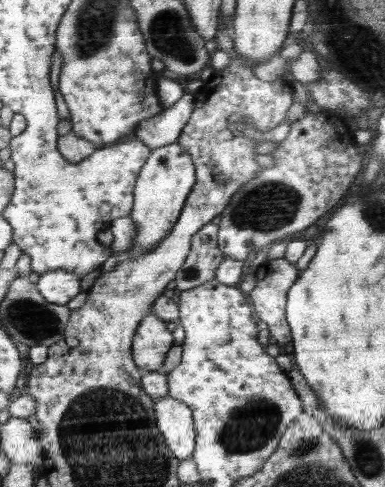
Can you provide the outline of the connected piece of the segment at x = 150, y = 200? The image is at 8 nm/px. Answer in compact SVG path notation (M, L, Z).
M177 142L152 149L144 168L136 180L135 206L130 218L137 223L138 234L133 238L133 248L125 257L135 258L152 250L161 239L170 234L179 221L185 200L195 185L195 165L191 155Z

